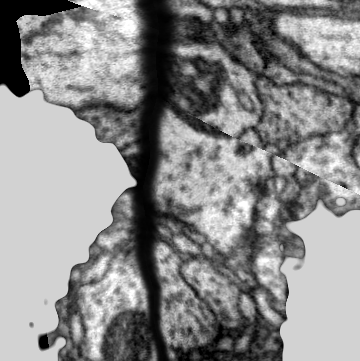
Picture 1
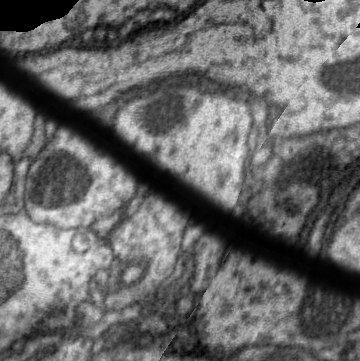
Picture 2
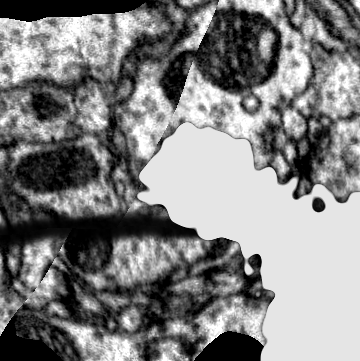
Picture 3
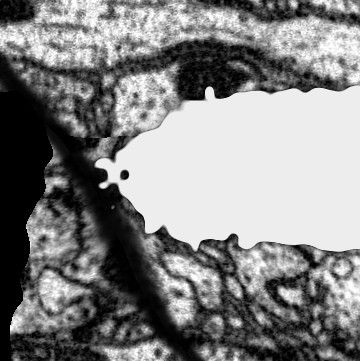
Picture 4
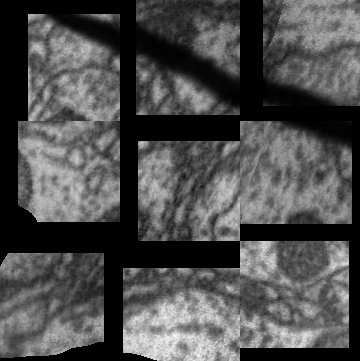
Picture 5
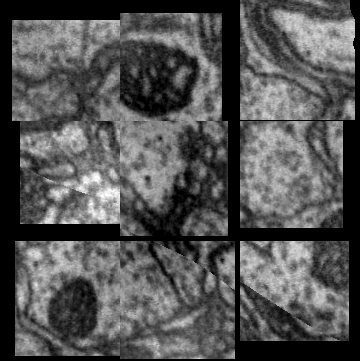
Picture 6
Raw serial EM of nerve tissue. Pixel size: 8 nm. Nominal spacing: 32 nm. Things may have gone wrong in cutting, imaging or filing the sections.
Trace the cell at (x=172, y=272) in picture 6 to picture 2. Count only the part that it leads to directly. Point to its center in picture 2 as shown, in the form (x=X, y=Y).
(x=208, y=250)

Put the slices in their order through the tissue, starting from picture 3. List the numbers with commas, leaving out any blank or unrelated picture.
3, 6, 1, 5, 4, 2

